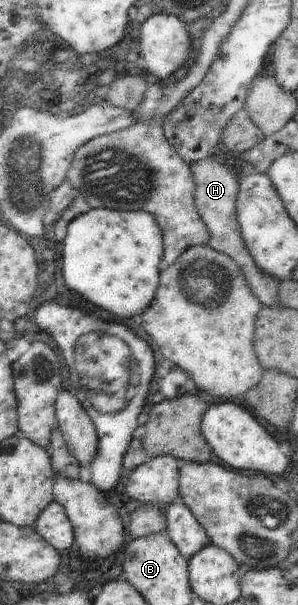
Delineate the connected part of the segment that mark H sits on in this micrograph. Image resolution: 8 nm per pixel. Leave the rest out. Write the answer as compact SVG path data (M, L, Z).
M209 155L205 159L189 164L195 182L195 207L210 233L210 238L206 244L215 251L226 253L241 268L252 292L259 298L263 307L279 306L278 293L280 282L261 273L255 260L247 251L242 238L241 228L236 216L236 201L240 188L240 177L231 172L225 164L218 162L214 155Z

